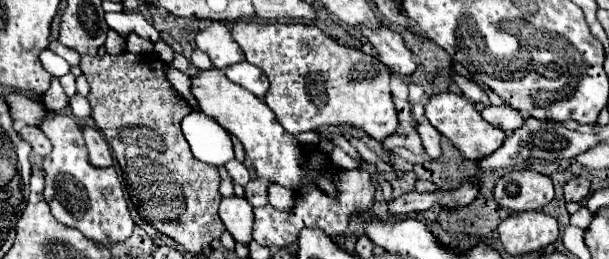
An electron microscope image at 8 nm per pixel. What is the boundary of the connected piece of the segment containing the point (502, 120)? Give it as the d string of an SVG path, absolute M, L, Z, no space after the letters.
M508 104L484 108L484 110L482 110L482 118L488 120L492 126L502 128L506 134L522 128L522 126L524 126L524 120L526 120L520 112L516 112L516 110L510 108Z

